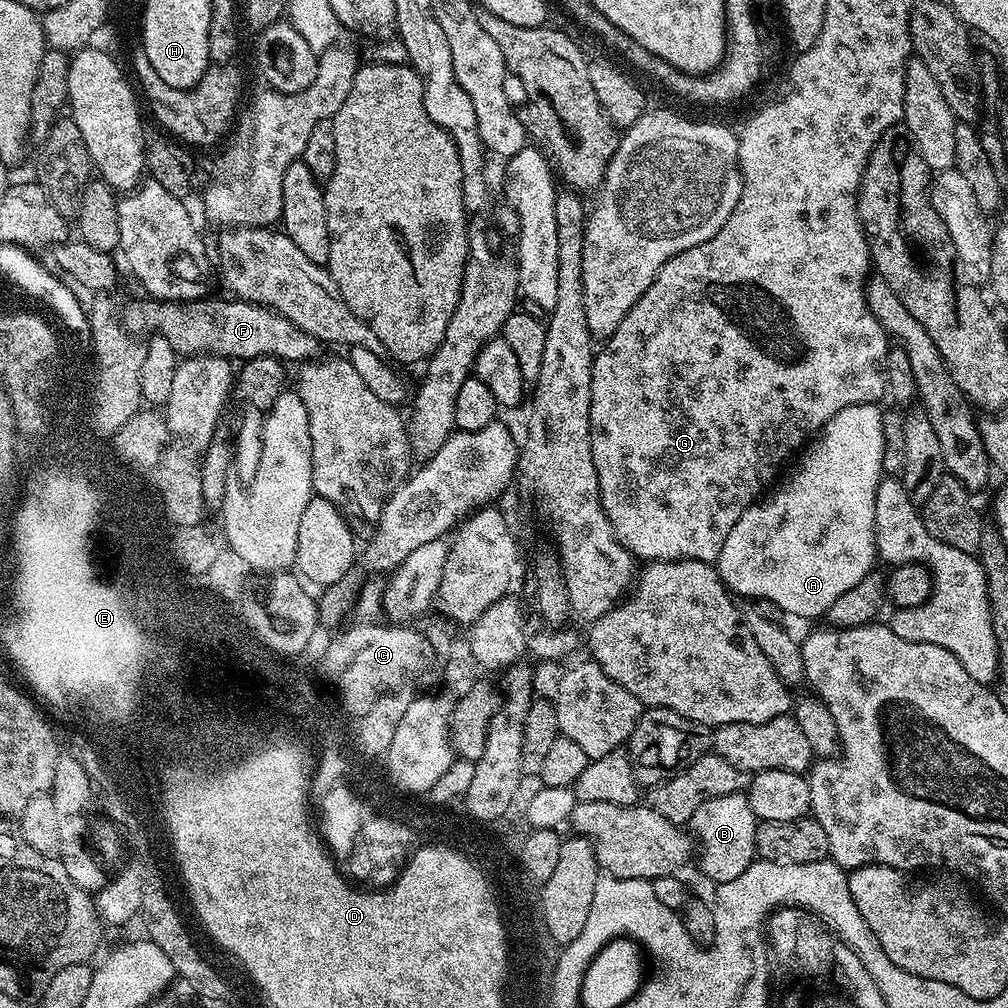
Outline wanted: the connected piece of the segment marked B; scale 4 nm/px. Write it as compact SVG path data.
M744 792L722 794L722 798L710 798L710 802L702 802L698 810L694 810L690 821L690 835L698 849L700 868L713 880L713 885L731 882L757 859L756 855L756 826L757 818L754 810L750 810L750 802Z

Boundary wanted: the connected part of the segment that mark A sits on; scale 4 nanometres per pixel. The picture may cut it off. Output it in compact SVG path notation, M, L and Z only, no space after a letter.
M855 404L838 410L838 414L834 414L834 418L828 420L819 435L803 449L802 455L799 457L799 459L801 458L800 465L793 470L792 477L781 488L773 487L763 499L751 504L742 514L742 518L738 518L738 522L734 522L734 530L730 530L730 534L726 534L726 542L722 542L718 561L720 579L724 581L729 592L737 597L752 596L753 601L769 600L775 602L776 605L782 606L782 610L789 617L823 617L830 610L830 606L834 606L834 602L838 602L838 598L842 598L842 594L846 594L846 590L854 590L854 586L858 586L858 582L862 582L862 578L866 578L866 574L873 571L875 564L872 563L877 563L878 560L876 555L876 527L874 526L874 498L884 476L884 467L882 466L884 412L878 409L876 404Z

